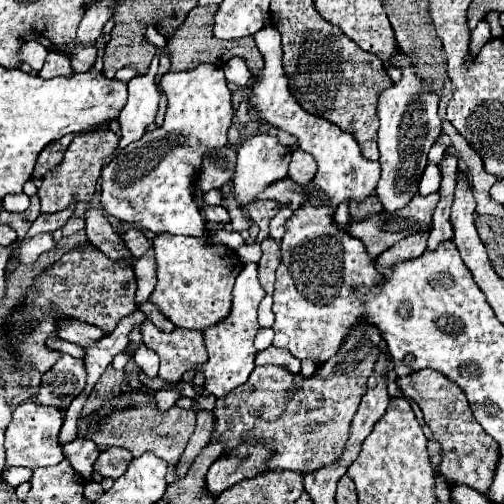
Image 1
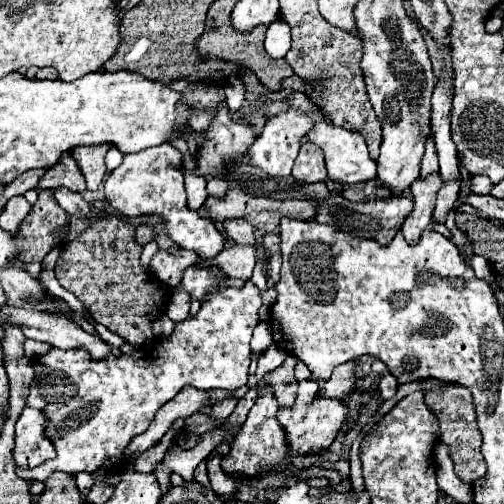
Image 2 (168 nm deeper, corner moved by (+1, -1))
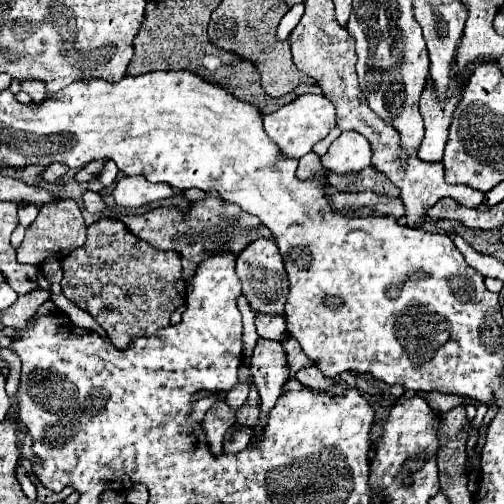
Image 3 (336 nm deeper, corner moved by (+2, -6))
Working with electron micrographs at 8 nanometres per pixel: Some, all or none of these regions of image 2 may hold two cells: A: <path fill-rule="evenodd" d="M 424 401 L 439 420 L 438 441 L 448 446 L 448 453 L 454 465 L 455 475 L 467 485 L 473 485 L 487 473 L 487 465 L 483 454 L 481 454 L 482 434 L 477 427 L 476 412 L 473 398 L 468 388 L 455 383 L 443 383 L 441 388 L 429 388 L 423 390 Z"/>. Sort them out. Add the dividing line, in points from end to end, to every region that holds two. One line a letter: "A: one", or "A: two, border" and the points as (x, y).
A: one

